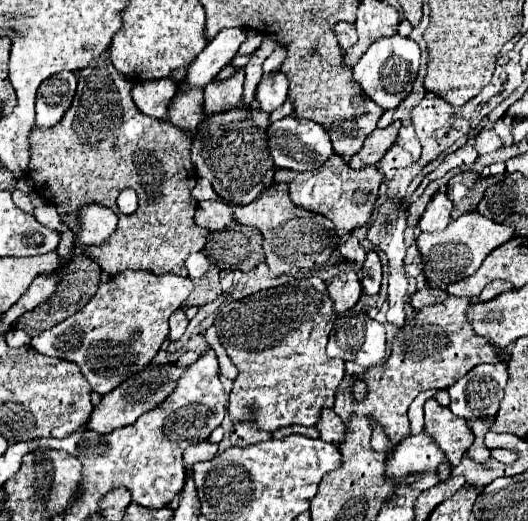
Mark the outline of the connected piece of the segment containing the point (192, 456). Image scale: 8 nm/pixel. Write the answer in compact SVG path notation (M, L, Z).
M208 441L192 445L184 451L184 469L192 469L192 465L200 463L200 461L210 461L218 451L218 445L212 445Z

